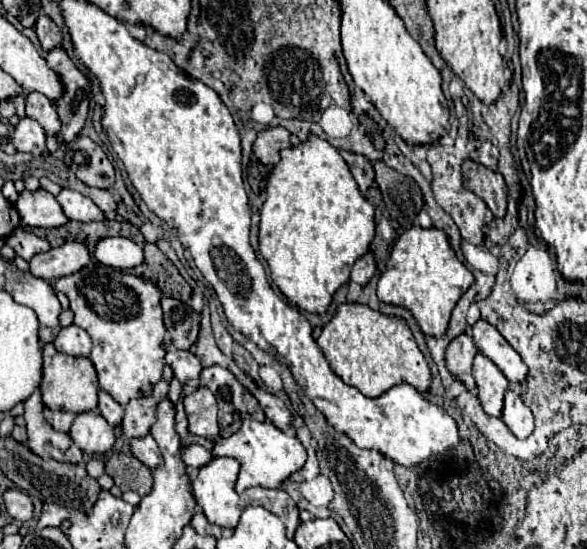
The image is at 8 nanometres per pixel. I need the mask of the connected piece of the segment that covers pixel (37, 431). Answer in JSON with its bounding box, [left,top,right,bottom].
[24,388,82,464]

